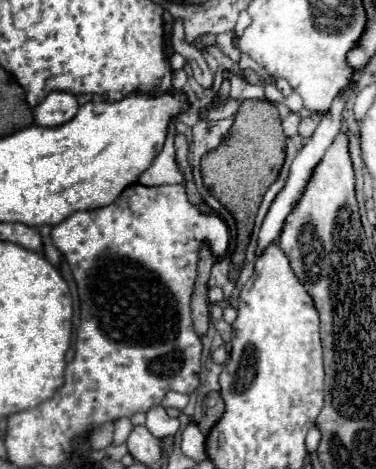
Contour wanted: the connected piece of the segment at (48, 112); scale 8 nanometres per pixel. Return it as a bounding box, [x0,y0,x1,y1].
[34,91,78,127]

